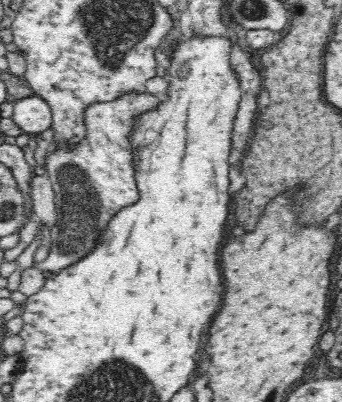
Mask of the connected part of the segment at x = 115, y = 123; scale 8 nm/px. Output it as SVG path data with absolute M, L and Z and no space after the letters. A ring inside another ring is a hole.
M123 93L111 101L91 103L84 112L85 137L75 143L54 143L45 157L47 175L55 193L57 219L52 226L49 255L43 261L33 261L30 271L50 274L79 261L93 249L99 233L105 229L117 209L137 201L138 190L133 175L131 130L134 118L156 109L167 95Z

